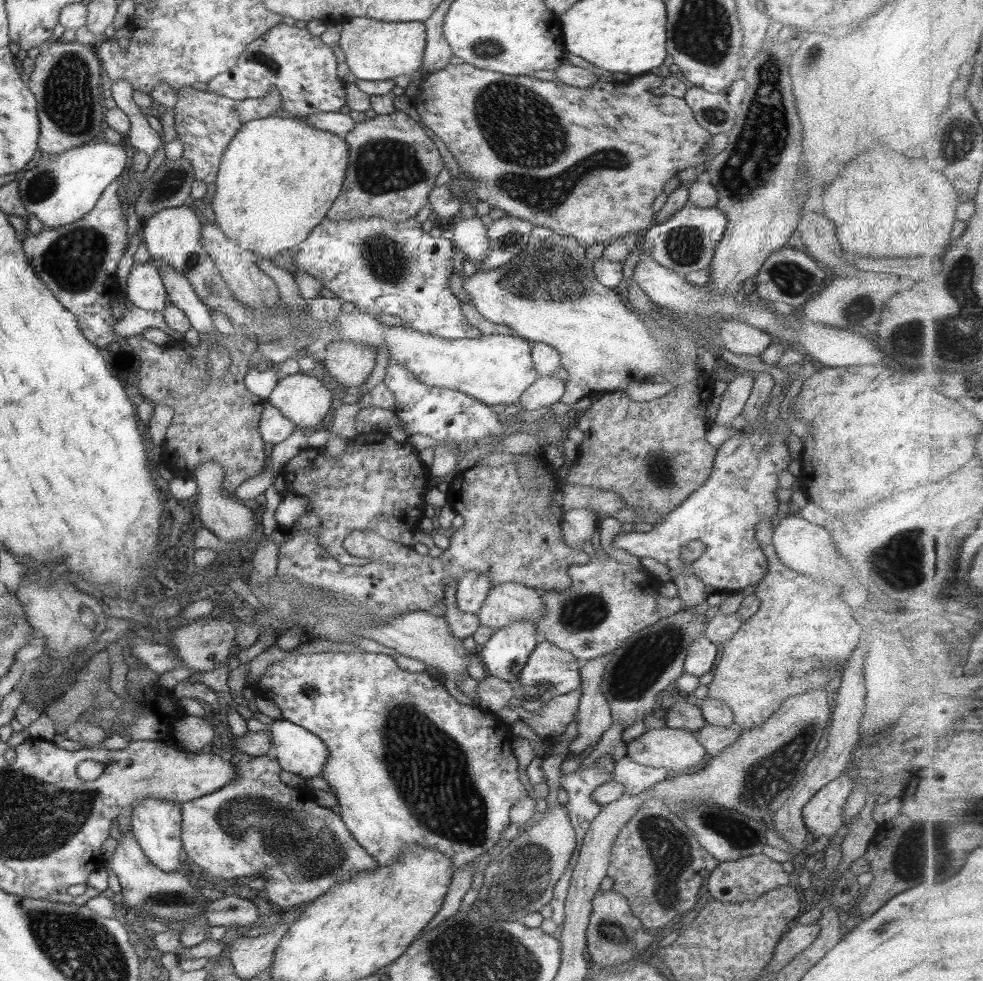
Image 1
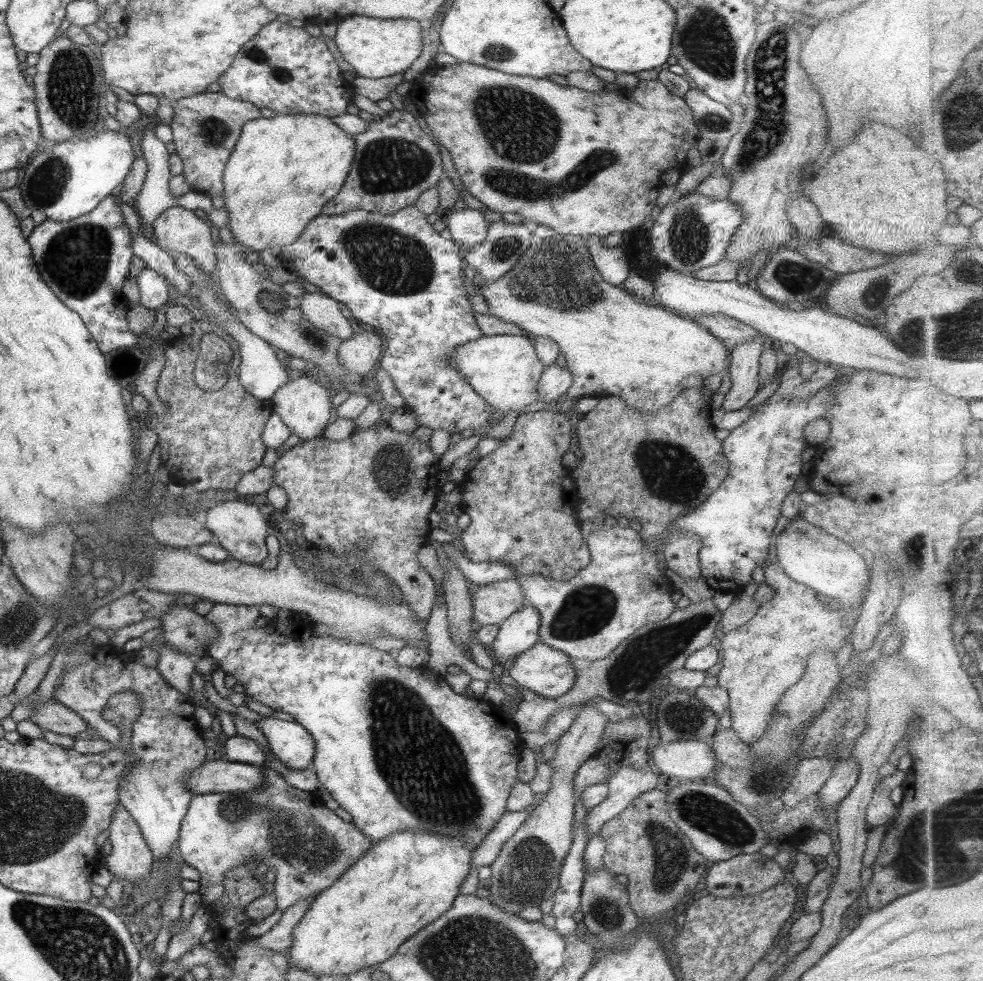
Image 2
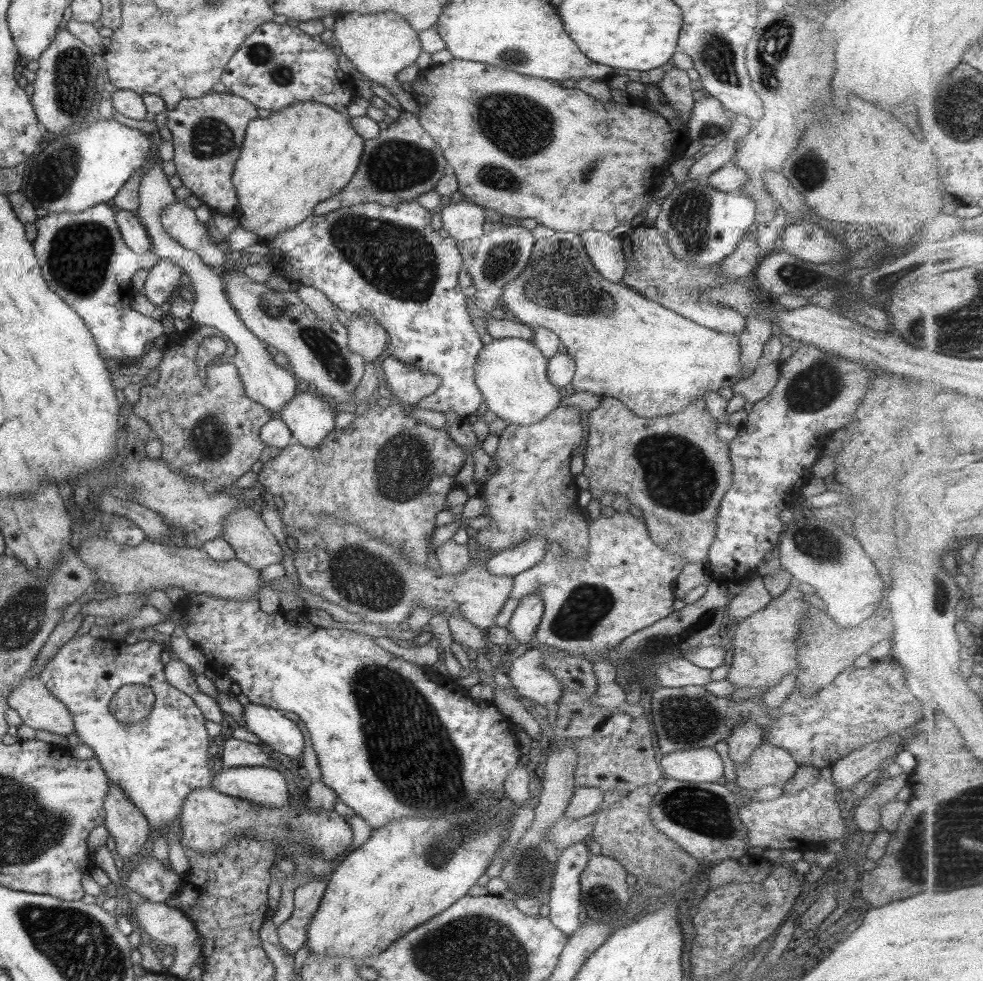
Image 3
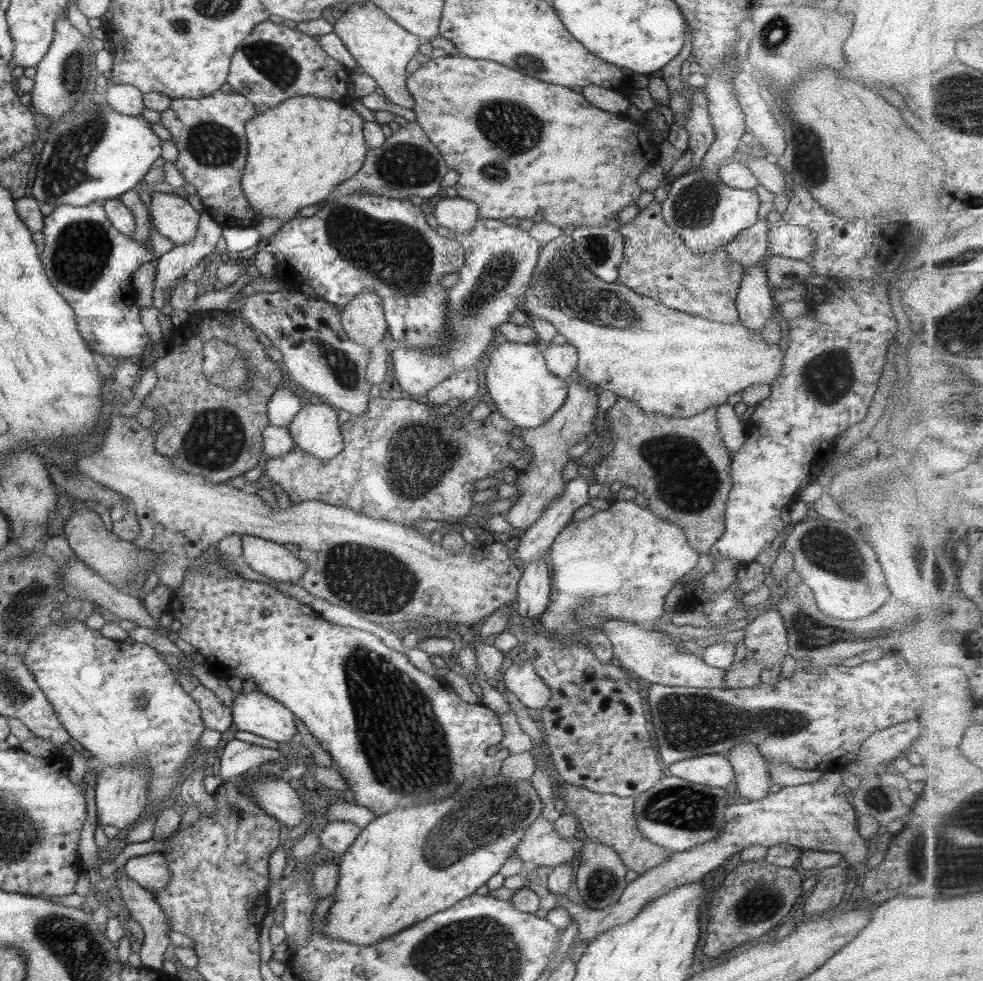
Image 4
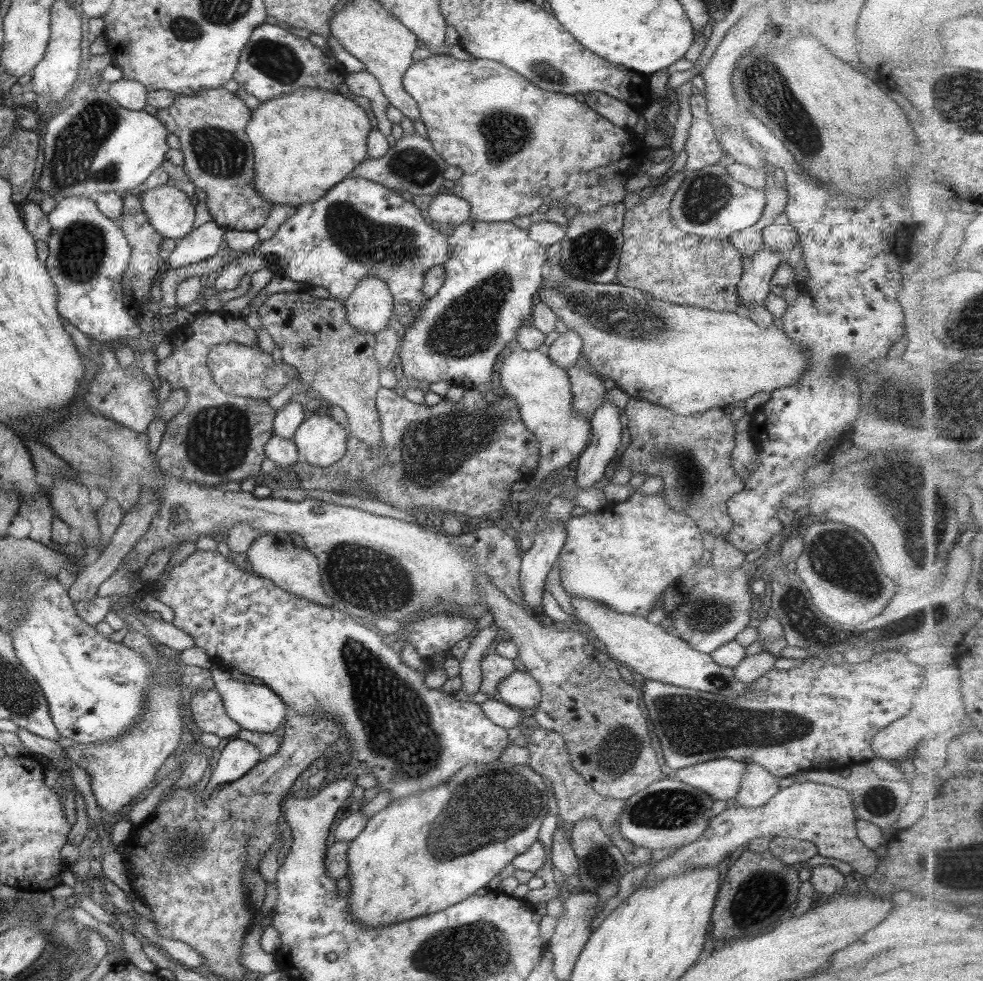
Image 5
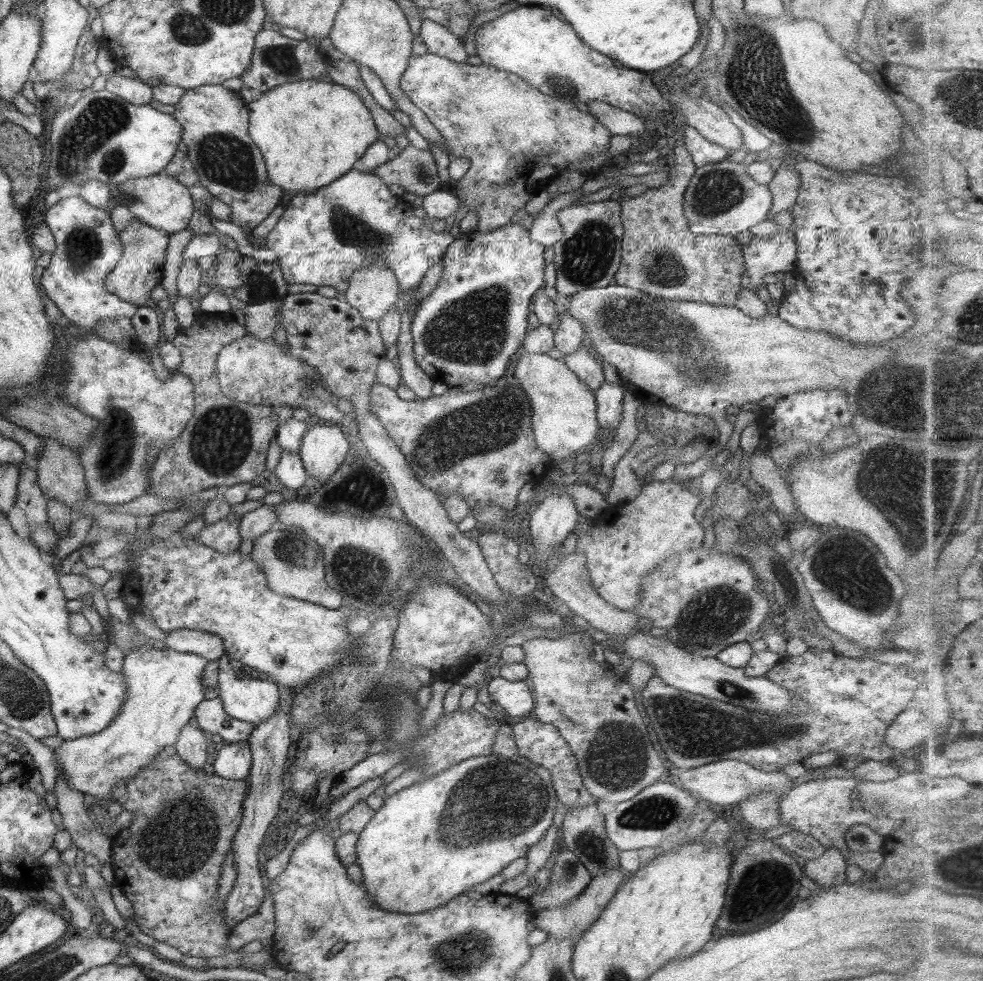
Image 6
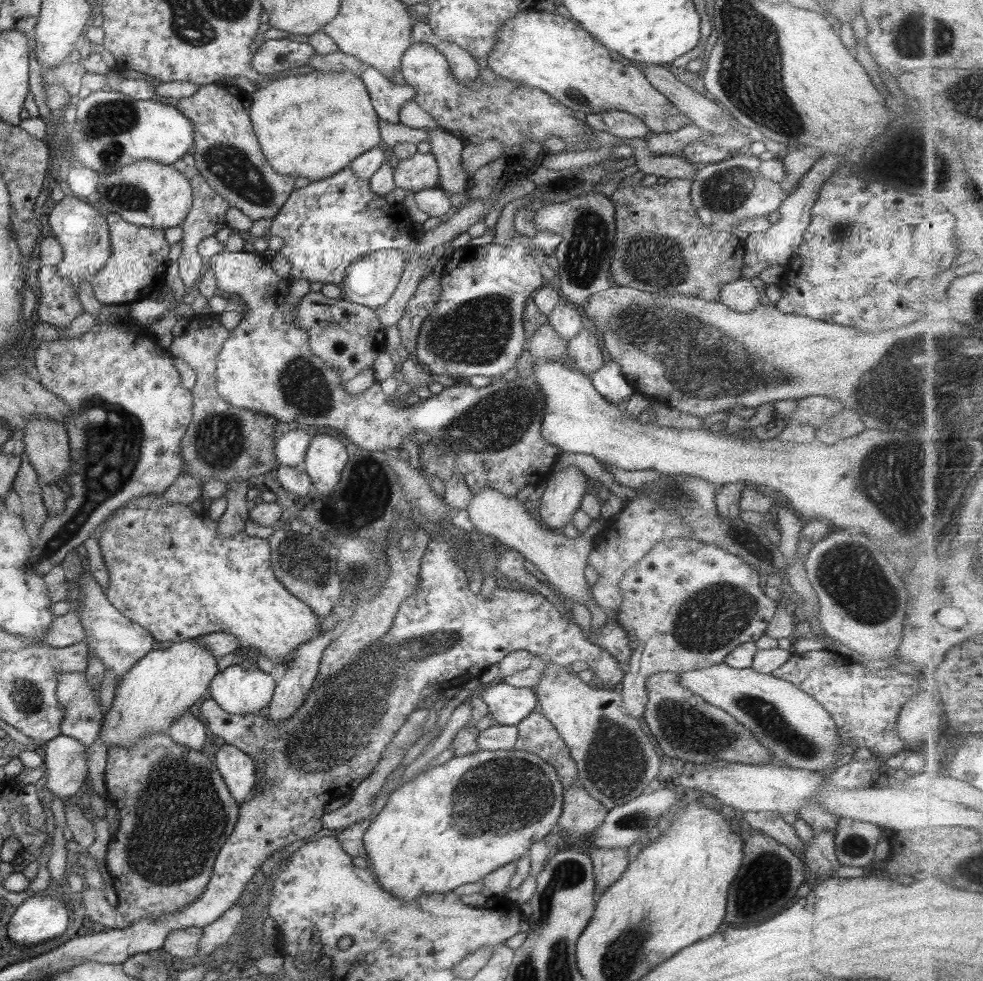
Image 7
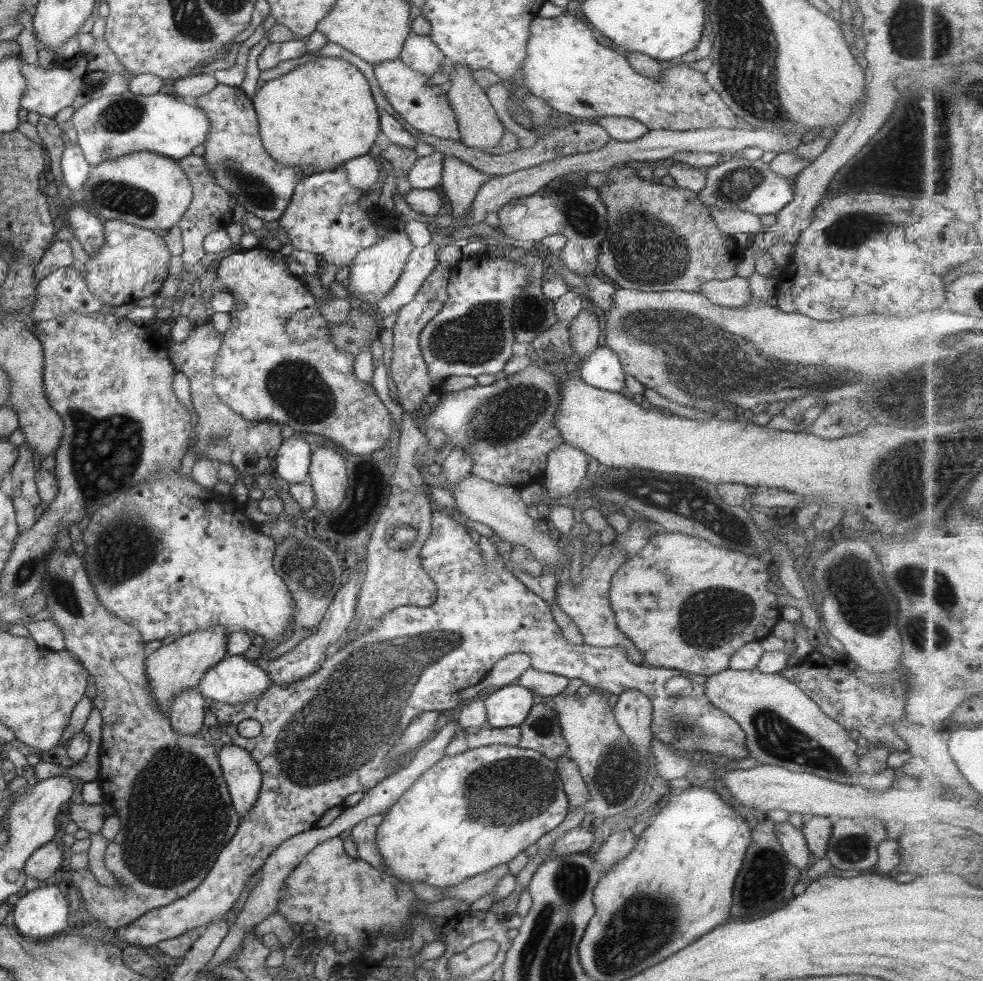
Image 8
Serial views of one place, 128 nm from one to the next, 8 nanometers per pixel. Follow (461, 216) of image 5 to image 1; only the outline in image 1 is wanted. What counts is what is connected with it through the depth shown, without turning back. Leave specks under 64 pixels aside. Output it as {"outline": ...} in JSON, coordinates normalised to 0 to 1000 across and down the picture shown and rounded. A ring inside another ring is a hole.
{"outline":[[[484,220],[469,222],[459,233],[458,246],[461,248],[461,253],[481,265],[491,266],[497,254],[494,231],[495,227],[490,222]]]}

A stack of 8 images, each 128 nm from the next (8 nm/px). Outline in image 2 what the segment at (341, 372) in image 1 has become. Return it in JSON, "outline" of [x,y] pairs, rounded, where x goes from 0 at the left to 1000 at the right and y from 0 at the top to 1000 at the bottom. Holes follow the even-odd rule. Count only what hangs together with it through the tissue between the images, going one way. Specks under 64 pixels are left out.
{"outline":[[[365,335],[363,340],[358,340],[345,353],[343,366],[351,379],[359,379],[372,386],[379,379],[381,369],[389,363],[389,359],[390,348],[386,339],[378,340]]]}

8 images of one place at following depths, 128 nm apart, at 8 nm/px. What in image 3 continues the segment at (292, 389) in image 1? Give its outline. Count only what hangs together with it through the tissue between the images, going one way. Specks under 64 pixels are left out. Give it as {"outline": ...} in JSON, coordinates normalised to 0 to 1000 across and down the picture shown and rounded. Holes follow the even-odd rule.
{"outline":[[[313,398],[300,400],[298,406],[287,413],[284,428],[292,434],[298,450],[310,457],[320,457],[340,437],[342,420],[338,413]]]}

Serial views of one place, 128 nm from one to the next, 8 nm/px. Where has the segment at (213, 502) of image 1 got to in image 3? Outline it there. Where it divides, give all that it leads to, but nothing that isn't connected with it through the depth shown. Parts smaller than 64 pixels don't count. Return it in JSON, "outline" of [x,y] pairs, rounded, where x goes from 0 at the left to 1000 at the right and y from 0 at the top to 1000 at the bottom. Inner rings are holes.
{"outline":[[[257,515],[241,518],[227,528],[225,548],[233,554],[240,570],[257,581],[264,582],[276,575],[286,575],[288,571],[282,550]]]}

